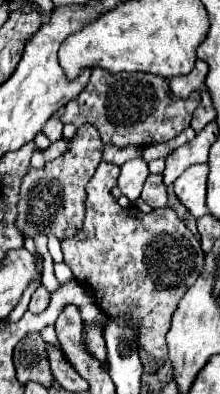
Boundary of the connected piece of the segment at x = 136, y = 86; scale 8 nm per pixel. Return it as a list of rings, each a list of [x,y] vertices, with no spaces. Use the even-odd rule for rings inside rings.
[[[93,69],[87,89],[65,105],[61,121],[73,123],[75,127],[93,123],[107,145],[145,147],[169,141],[187,129],[199,101],[201,95],[197,91],[187,99],[169,93],[169,81],[151,73],[105,73],[105,69]]]

